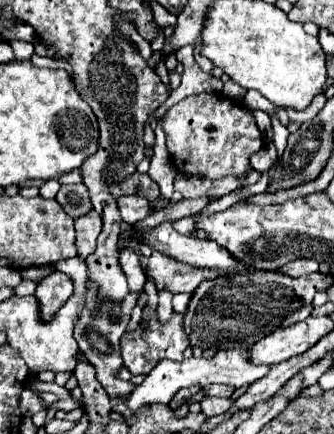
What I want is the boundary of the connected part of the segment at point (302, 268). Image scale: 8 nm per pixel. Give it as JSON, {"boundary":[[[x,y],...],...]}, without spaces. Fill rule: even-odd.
{"boundary":[[[294,260],[294,262],[288,262],[286,266],[282,266],[282,272],[290,274],[290,276],[304,276],[304,274],[310,274],[310,272],[318,272],[318,262],[314,262],[314,260]]]}

